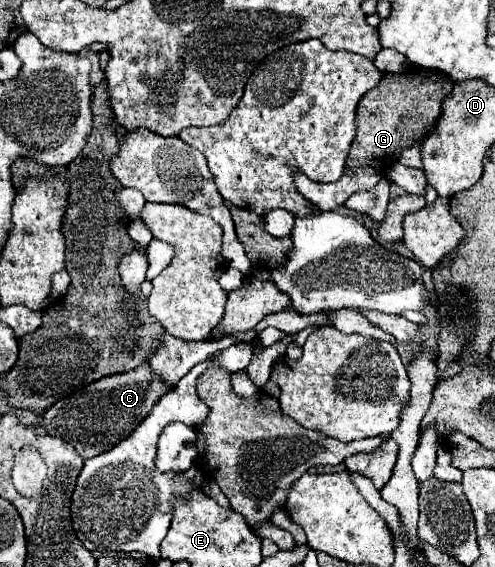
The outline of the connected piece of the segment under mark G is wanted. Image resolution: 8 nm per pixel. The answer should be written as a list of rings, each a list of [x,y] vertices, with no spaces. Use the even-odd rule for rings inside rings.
[[[413,68],[407,74],[383,74],[377,88],[369,90],[357,106],[357,136],[351,144],[347,156],[347,168],[357,170],[359,166],[371,166],[375,170],[387,172],[401,152],[423,138],[427,126],[431,128],[439,114],[441,102],[451,94],[453,84],[443,78],[441,82],[431,82],[427,74]]]

